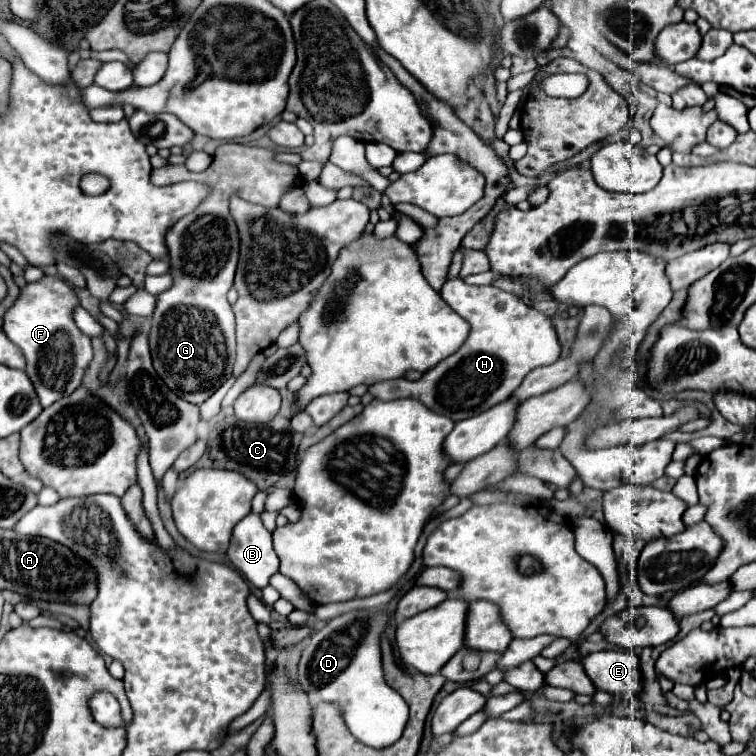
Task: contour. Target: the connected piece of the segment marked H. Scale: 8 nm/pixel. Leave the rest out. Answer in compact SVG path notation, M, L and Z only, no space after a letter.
M453 279L441 287L441 297L471 325L465 343L457 353L425 371L417 381L389 379L371 385L369 393L373 397L381 401L413 397L435 413L463 421L505 401L529 371L559 359L561 347L551 319L525 305L517 295L493 285L473 287L461 279Z

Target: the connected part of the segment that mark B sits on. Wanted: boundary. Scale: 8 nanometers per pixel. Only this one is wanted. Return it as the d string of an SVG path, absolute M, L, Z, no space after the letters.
M249 513L235 525L227 557L231 565L259 589L269 585L269 577L279 569L271 533L263 527L257 513Z

